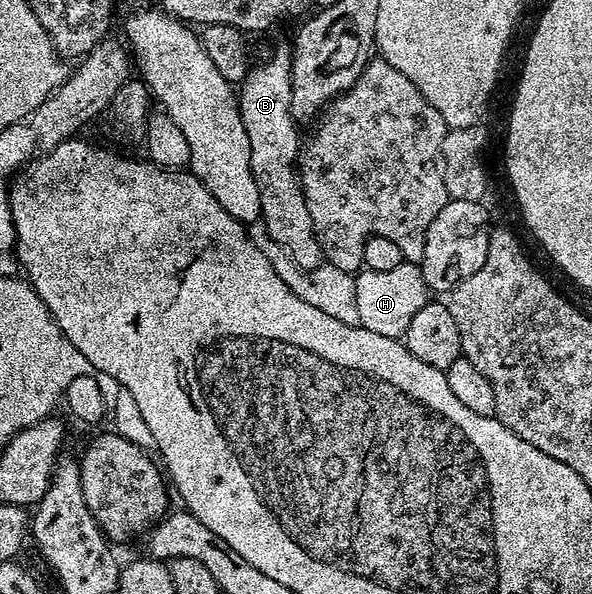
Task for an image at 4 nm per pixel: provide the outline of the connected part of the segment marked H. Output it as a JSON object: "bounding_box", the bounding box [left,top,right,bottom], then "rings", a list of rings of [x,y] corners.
{"bounding_box":[356,261,430,338],"rings":[[[404,261],[400,267],[391,271],[361,270],[356,276],[356,304],[359,306],[359,324],[362,328],[373,331],[376,335],[387,336],[388,338],[403,338],[406,334],[408,324],[412,316],[420,311],[422,306],[430,299],[430,290],[424,283],[421,266],[415,262]]]}

